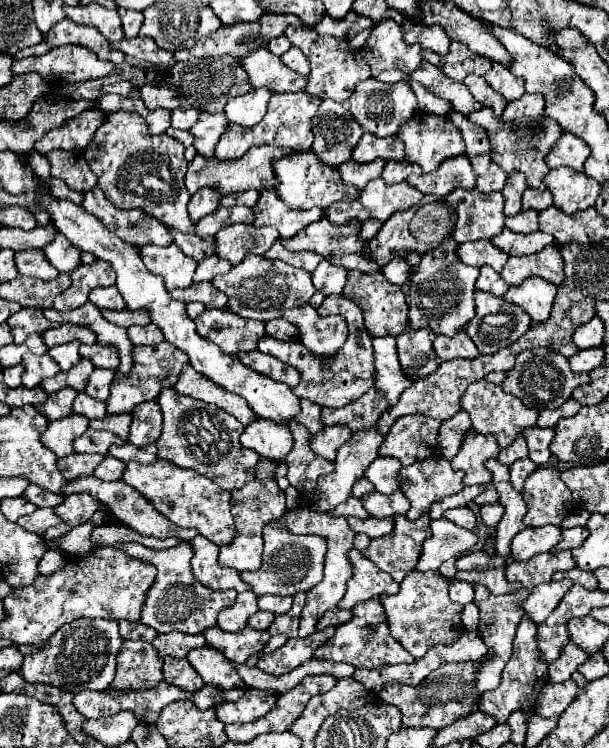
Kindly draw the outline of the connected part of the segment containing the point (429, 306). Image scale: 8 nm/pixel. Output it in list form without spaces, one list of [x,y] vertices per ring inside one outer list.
[[[445,238],[439,248],[427,252],[421,256],[419,266],[415,266],[409,282],[409,294],[407,294],[407,304],[409,304],[409,326],[411,328],[429,328],[435,334],[443,336],[457,336],[459,330],[473,318],[475,314],[475,304],[473,304],[473,294],[475,294],[475,280],[479,276],[479,268],[465,266],[457,258],[457,242],[453,238]]]

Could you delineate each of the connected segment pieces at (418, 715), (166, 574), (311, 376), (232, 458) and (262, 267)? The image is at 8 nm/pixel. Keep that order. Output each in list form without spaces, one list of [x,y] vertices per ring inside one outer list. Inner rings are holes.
[[[477,662],[441,666],[433,674],[429,674],[429,678],[425,678],[427,682],[421,682],[417,686],[385,684],[379,692],[379,698],[401,710],[405,728],[427,726],[439,730],[441,726],[449,726],[457,718],[463,718],[477,708],[481,694],[473,694],[473,666],[477,666]]]
[[[115,542],[111,546],[115,550],[125,552],[131,558],[155,564],[157,578],[155,578],[153,586],[149,588],[145,604],[141,608],[141,622],[145,626],[155,628],[159,634],[173,632],[173,630],[179,630],[183,634],[199,634],[205,628],[215,626],[219,612],[233,606],[233,602],[237,598],[237,592],[233,592],[233,590],[227,590],[227,592],[209,590],[193,576],[193,572],[191,572],[193,550],[191,550],[189,542],[181,542],[179,546],[169,548],[169,550],[151,550],[139,542]]]
[[[329,296],[323,300],[323,304],[317,308],[319,316],[331,316],[331,314],[341,314],[347,320],[349,326],[349,338],[333,358],[317,358],[317,354],[309,354],[309,350],[301,344],[301,340],[289,340],[289,342],[279,342],[271,336],[263,338],[257,346],[259,352],[271,354],[279,358],[281,362],[287,362],[289,366],[295,366],[301,372],[301,382],[293,390],[295,396],[307,398],[311,402],[317,402],[319,406],[329,406],[329,408],[341,408],[357,398],[361,398],[367,390],[375,386],[375,356],[373,356],[373,346],[371,346],[371,336],[367,334],[363,326],[363,314],[357,304],[349,302],[343,296]]]
[[[173,386],[161,390],[157,404],[163,410],[163,432],[157,440],[159,458],[169,460],[181,468],[195,470],[197,474],[213,480],[217,486],[229,492],[237,486],[245,486],[245,482],[255,478],[259,454],[241,446],[239,436],[243,424],[237,422],[237,418],[213,404],[181,396]]]
[[[249,254],[243,258],[241,264],[233,266],[227,274],[221,274],[211,280],[211,284],[227,294],[229,298],[229,310],[251,320],[273,320],[281,318],[283,310],[293,306],[303,306],[309,302],[309,298],[315,294],[315,288],[311,284],[311,274],[289,266],[279,260],[267,260],[257,254]]]

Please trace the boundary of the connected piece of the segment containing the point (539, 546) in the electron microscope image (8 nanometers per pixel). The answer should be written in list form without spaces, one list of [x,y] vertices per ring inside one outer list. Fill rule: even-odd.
[[[541,526],[541,528],[525,528],[521,534],[513,538],[513,556],[519,562],[529,562],[535,554],[549,552],[561,540],[559,526]]]

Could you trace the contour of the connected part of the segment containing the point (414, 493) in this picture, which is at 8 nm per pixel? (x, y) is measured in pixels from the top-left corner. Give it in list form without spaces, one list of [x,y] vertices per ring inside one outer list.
[[[433,454],[411,466],[403,466],[397,474],[401,492],[411,502],[407,512],[409,520],[417,520],[429,512],[429,506],[443,496],[457,494],[463,488],[463,474],[453,472],[449,460],[441,454]]]

